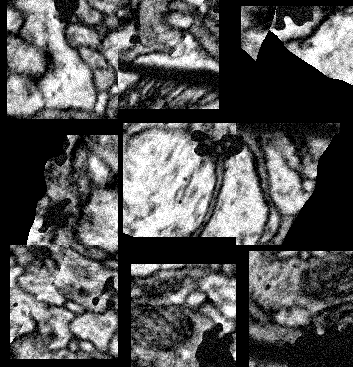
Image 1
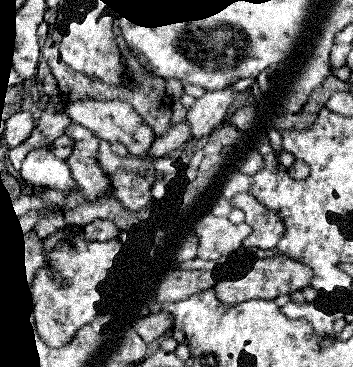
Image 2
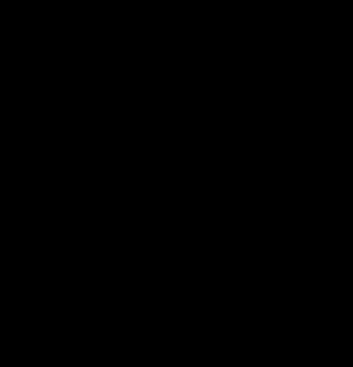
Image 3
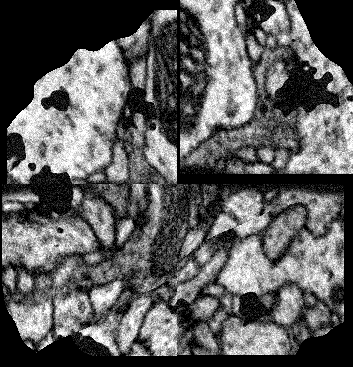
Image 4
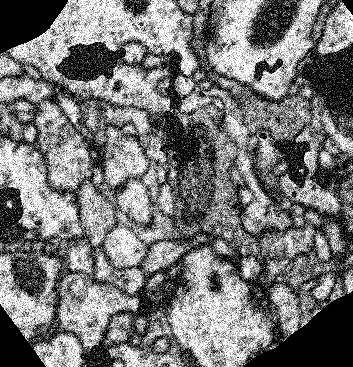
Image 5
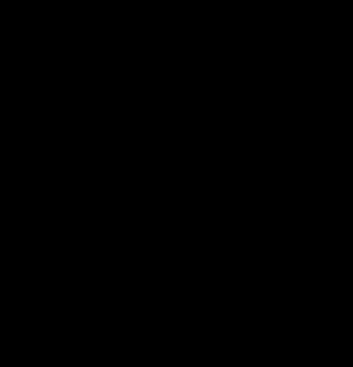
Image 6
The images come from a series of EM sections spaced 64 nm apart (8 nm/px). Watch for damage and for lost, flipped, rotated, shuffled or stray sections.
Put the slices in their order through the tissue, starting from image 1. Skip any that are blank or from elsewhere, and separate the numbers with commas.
1, 4, 2, 5

